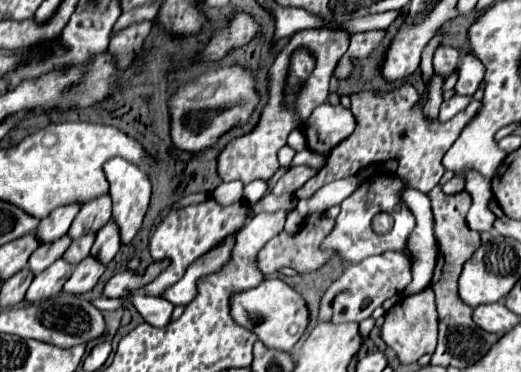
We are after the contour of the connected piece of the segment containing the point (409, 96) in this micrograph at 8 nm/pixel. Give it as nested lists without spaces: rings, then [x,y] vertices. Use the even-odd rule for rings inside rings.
[[[409,83],[397,85],[393,91],[389,91],[383,97],[377,97],[373,93],[357,93],[351,97],[351,111],[357,123],[353,135],[331,151],[327,165],[319,171],[317,177],[309,179],[301,189],[297,189],[295,197],[309,199],[323,185],[335,179],[355,175],[369,165],[385,163],[389,159],[397,159],[399,163],[397,175],[401,181],[407,181],[407,187],[419,189],[421,193],[429,193],[439,183],[445,171],[441,165],[445,151],[455,143],[461,129],[479,111],[479,105],[481,105],[479,101],[471,99],[467,109],[457,113],[449,123],[439,123],[439,121],[429,121],[429,117],[425,117],[421,107],[421,95]]]

